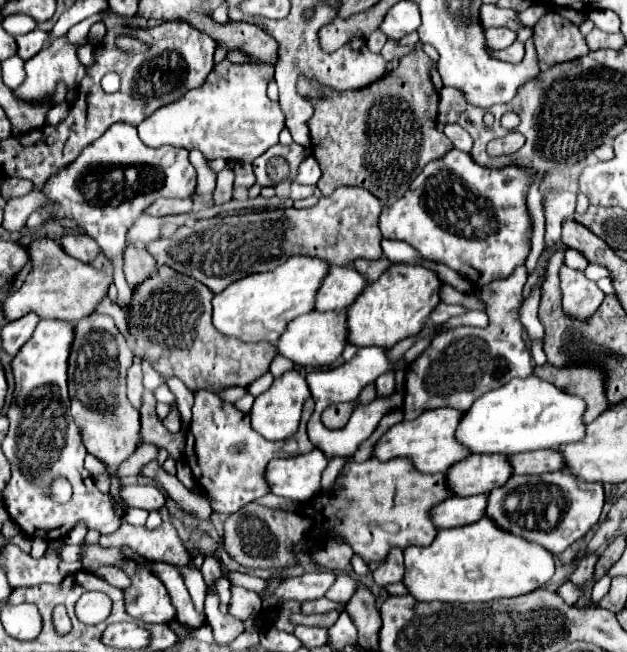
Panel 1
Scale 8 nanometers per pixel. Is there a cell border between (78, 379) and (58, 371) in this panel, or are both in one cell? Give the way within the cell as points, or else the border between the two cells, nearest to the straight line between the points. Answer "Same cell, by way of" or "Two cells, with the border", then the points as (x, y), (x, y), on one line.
Two cells, with the border (76, 324), (75, 343), (72, 344), (71, 357), (68, 360), (68, 384), (71, 400), (69, 411), (72, 413), (74, 422), (80, 429), (81, 434)

